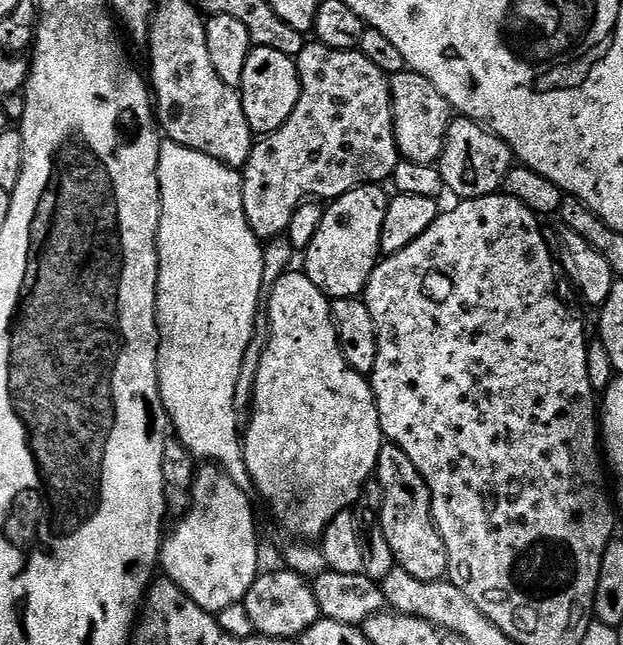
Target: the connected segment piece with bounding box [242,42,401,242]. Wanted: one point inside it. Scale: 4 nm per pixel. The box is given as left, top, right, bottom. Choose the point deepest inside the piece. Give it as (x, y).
(340, 137)

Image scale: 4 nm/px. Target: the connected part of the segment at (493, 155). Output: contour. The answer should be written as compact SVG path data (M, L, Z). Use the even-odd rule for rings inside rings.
M467 118L453 119L438 161L444 187L460 200L494 196L501 191L506 174L514 167L512 148L482 124Z

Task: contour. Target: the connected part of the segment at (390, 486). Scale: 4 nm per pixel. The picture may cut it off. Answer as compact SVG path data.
M385 443L378 454L374 479L382 486L384 505L380 515L380 525L386 534L386 542L390 542L390 550L394 550L396 562L399 568L406 570L406 574L414 574L422 582L434 582L442 580L448 574L448 555L446 546L442 542L442 534L438 534L436 524L432 520L432 495L414 462L402 454L402 450L396 444Z

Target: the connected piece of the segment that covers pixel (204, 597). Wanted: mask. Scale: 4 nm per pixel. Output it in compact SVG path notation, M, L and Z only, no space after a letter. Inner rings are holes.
M205 463L197 471L192 483L192 495L188 511L175 521L176 529L163 537L160 549L159 567L167 579L173 580L202 610L210 613L226 610L226 606L241 603L255 582L260 568L260 540L256 537L256 516L252 513L249 493L244 492L234 478L224 473L224 469Z

